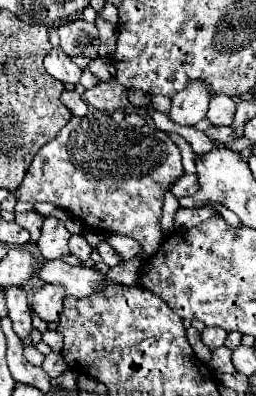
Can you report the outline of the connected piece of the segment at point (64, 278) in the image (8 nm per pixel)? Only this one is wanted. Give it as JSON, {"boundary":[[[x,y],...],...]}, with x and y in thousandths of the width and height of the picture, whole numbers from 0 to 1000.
{"boundary":[[[176,657],[168,667],[152,667],[152,682],[137,692],[176,717],[246,722],[254,742],[293,747],[293,753],[355,747],[379,722],[402,727],[395,707],[410,697],[395,687],[371,687],[363,677],[270,672],[246,657]]]}

